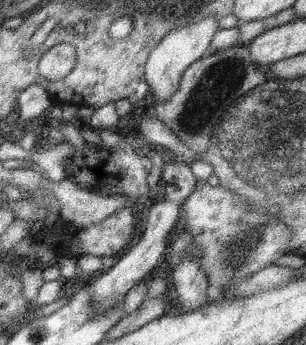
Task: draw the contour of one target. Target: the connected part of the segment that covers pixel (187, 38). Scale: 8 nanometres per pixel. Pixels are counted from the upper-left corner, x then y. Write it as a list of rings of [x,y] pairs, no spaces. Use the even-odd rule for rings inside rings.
[[[203,17],[199,22],[191,23],[183,29],[167,32],[167,35],[151,50],[144,65],[144,79],[155,98],[155,103],[159,104],[169,100],[177,92],[181,75],[191,63],[198,61],[203,52],[209,48],[209,43],[217,29],[218,23],[215,21],[215,17]]]

